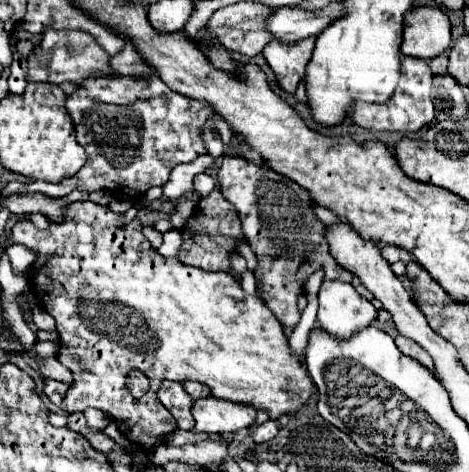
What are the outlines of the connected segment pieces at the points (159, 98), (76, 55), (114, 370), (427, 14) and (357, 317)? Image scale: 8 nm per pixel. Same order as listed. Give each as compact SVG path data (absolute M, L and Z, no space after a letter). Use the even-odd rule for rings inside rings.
M156 73L144 77L144 119L136 115L128 117L100 117L90 101L82 101L76 93L66 97L66 109L76 129L76 141L86 149L88 161L74 175L60 183L32 181L24 183L24 193L44 193L48 197L66 197L74 187L78 191L108 191L112 195L140 197L154 185L164 185L174 165L194 161L206 153L202 141L202 125L212 107L204 101L196 101L172 91Z
M46 29L42 33L42 43L28 57L28 81L48 81L62 85L72 81L80 85L88 77L104 77L110 71L108 53L94 41L92 35L84 31L54 31Z
M90 201L90 225L86 223L74 223L70 217L64 217L62 223L50 223L50 227L46 231L40 231L34 227L34 223L16 223L12 233L10 233L10 239L12 243L22 243L34 251L38 251L38 261L32 265L34 271L38 269L46 269L50 271L50 281L52 281L52 289L42 297L42 307L56 319L56 331L60 333L60 351L58 351L58 361L62 365L66 365L72 375L74 375L74 383L68 387L64 399L62 399L62 405L60 409L66 411L66 413L82 413L86 411L88 407L94 407L94 409L100 409L104 413L108 413L118 429L122 431L122 435L126 439L130 439L134 445L142 445L140 449L146 449L146 451L152 451L156 447L162 445L162 437L170 435L176 431L176 419L166 413L164 405L160 405L160 401L156 399L156 391L160 387L160 383L164 379L176 379L176 381L200 381L204 385L210 387L212 391L212 397L218 397L218 399L224 399L224 401L234 401L234 403L240 403L240 405L252 405L256 407L256 411L266 411L270 419L280 419L282 415L296 415L310 399L310 395L314 393L314 383L312 379L308 377L308 371L302 367L300 359L288 349L288 337L284 335L284 329L280 325L280 321L274 317L274 313L254 295L248 295L240 283L228 275L228 273L212 273L212 271L204 271L204 269L198 269L198 267L184 267L178 259L164 259L156 253L156 249L150 247L150 243L146 241L146 237L142 235L142 225L138 221L132 221L128 223L126 227L116 227L116 219L118 219L118 213L112 213L108 207L102 207L102 205L96 205ZM132 369L138 369L142 371L148 379L150 379L150 391L142 397L142 399L136 399L132 397L132 393L126 389L126 377Z
M414 7L404 15L402 53L416 59L434 59L450 45L450 21L438 7Z
M324 279L318 299L320 327L340 339L348 339L358 329L368 327L378 315L376 307L344 281Z

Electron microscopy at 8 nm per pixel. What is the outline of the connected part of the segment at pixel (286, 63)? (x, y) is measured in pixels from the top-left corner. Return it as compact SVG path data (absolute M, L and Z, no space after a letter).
M306 37L296 43L278 43L276 49L264 49L262 55L276 75L276 81L284 93L294 93L304 77L304 69L312 57L316 37Z

